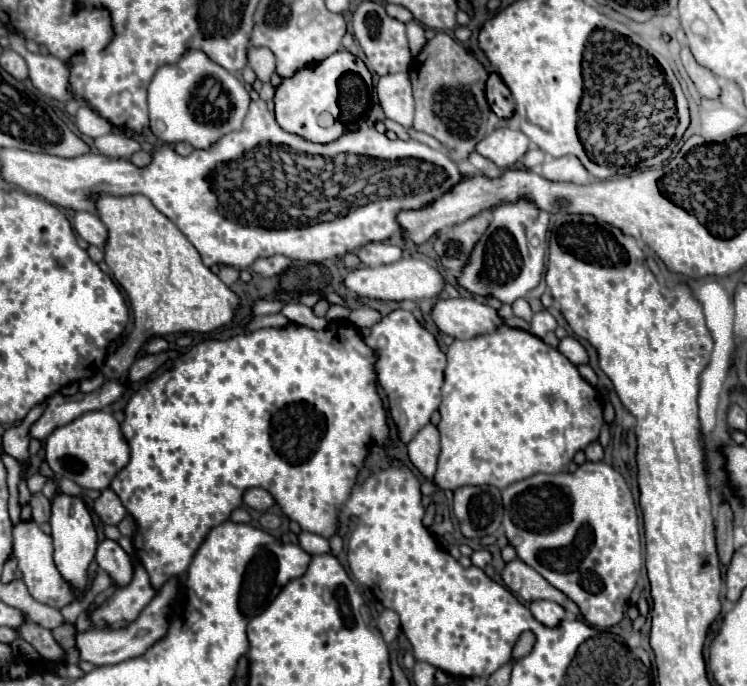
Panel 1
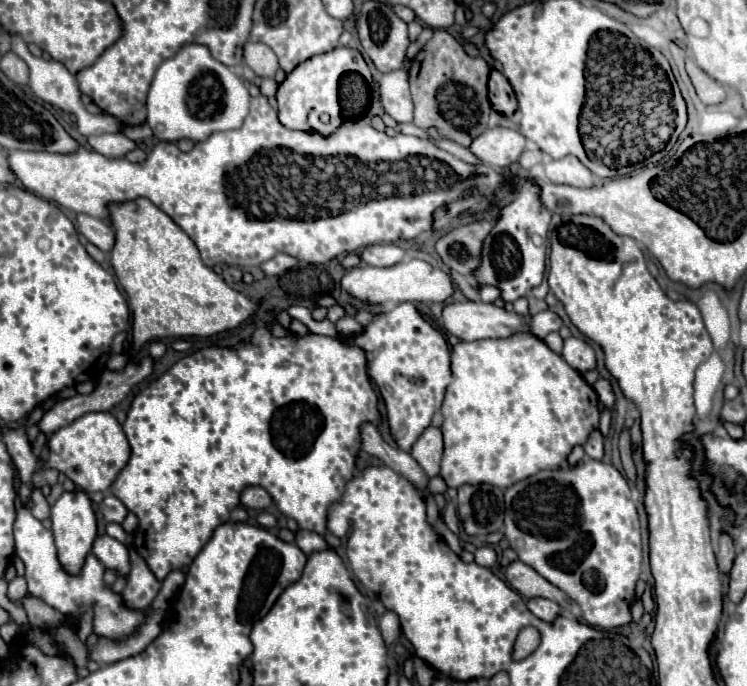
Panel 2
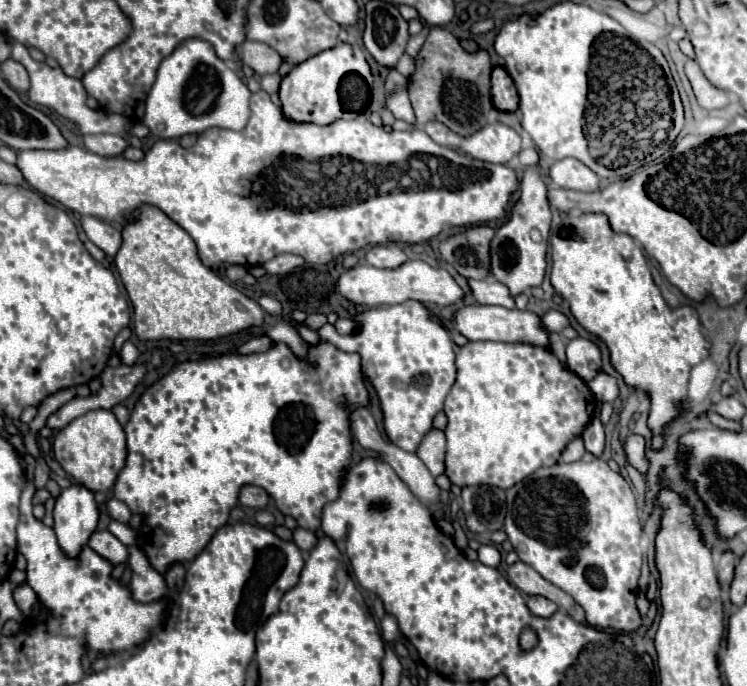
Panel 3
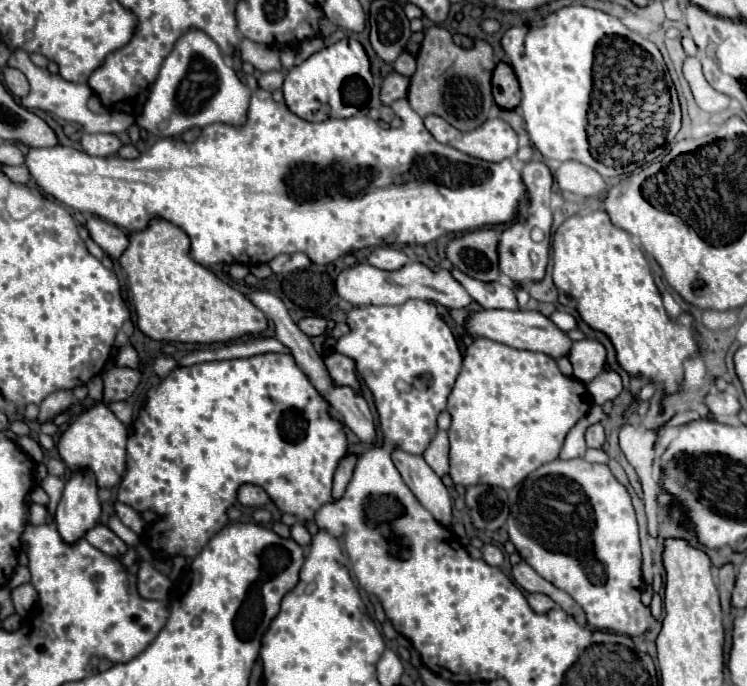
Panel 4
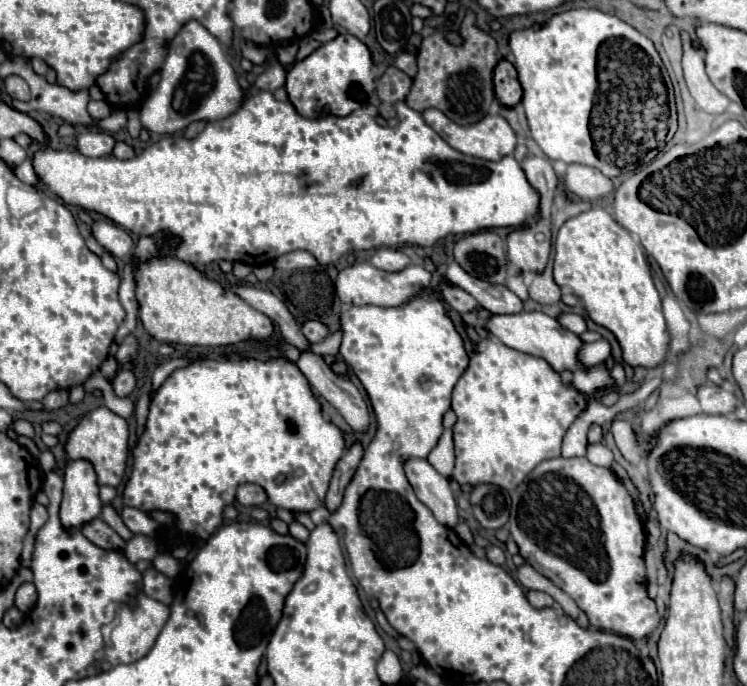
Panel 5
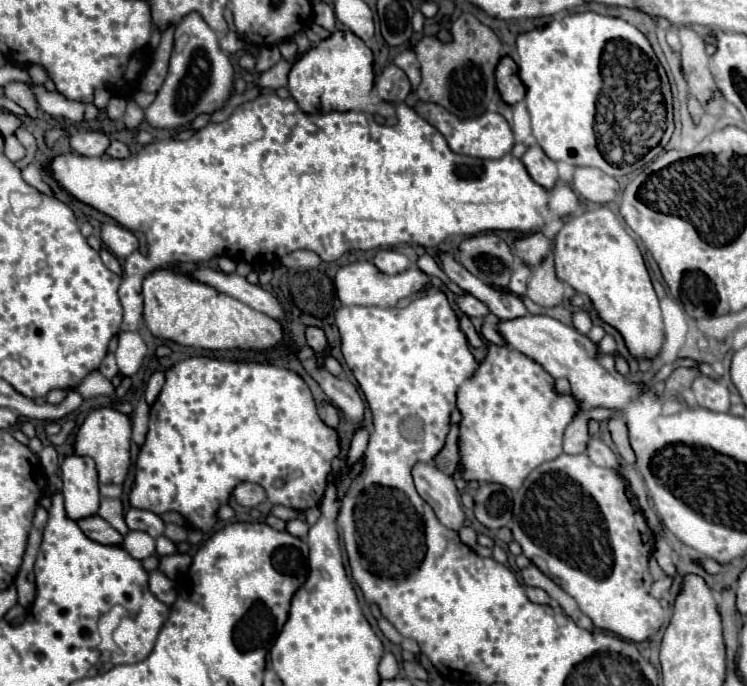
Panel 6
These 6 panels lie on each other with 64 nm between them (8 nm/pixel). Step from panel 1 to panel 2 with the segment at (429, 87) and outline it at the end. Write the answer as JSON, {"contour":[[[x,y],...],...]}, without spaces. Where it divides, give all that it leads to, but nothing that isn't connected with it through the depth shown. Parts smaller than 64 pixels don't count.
{"contour":[[[434,30],[434,36],[412,60],[408,74],[414,100],[414,124],[418,128],[436,128],[442,138],[464,148],[468,148],[472,140],[486,130],[490,114],[486,92],[490,68],[482,58],[468,56],[462,44],[446,30]]]}

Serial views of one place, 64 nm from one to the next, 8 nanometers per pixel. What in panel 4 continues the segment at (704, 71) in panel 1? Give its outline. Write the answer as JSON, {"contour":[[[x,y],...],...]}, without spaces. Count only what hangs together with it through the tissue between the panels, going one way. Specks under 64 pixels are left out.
{"contour":[[[686,58],[684,62],[684,76],[692,88],[692,94],[696,98],[696,104],[706,112],[722,112],[728,108],[730,98],[722,92],[716,92],[704,78],[698,58]]]}

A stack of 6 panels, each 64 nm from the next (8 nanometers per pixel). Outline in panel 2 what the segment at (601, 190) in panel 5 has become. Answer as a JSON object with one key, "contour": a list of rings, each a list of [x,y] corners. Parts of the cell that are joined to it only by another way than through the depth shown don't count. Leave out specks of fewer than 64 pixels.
{"contour":[[[564,156],[560,160],[550,160],[544,164],[546,178],[554,184],[570,184],[588,188],[594,184],[594,174],[582,166],[582,162],[576,156]]]}

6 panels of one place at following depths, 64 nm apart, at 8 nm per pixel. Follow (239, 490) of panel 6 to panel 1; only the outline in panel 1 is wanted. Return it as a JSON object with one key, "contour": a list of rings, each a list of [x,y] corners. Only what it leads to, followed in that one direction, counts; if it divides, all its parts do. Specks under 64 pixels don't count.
{"contour":[[[250,488],[244,494],[244,504],[254,510],[270,510],[274,506],[274,498],[264,488]]]}

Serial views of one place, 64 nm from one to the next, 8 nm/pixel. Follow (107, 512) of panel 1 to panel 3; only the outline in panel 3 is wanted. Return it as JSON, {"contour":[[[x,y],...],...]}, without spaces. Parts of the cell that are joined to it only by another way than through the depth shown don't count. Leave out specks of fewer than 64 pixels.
{"contour":[[[110,498],[110,500],[106,502],[106,510],[108,510],[108,514],[110,514],[112,520],[118,520],[118,522],[122,522],[122,524],[126,524],[126,522],[130,520],[130,516],[132,516],[130,508],[128,508],[124,502],[116,500],[116,498]]]}

